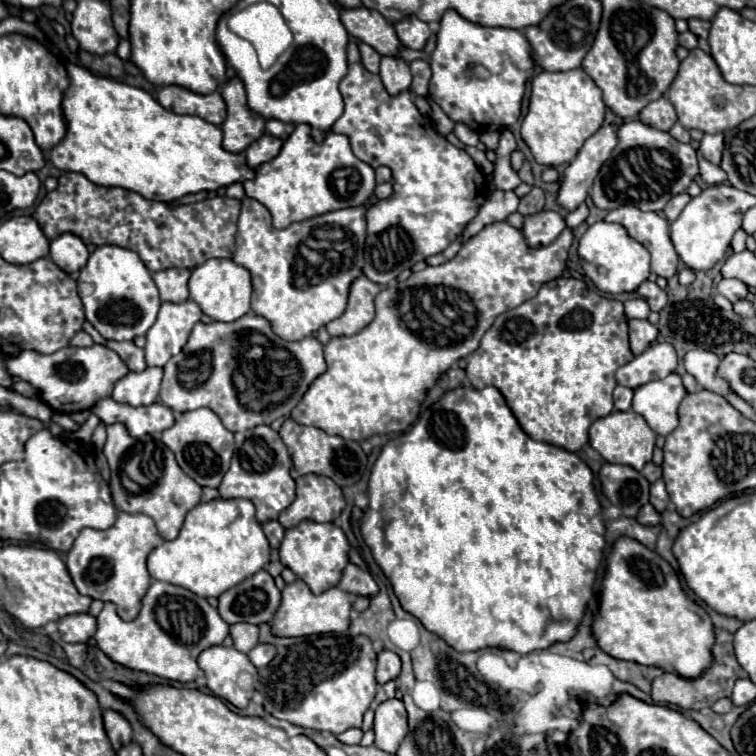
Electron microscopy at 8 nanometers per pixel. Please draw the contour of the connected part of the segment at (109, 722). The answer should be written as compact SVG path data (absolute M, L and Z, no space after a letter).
M104 710L104 728L114 750L120 750L120 744L128 744L128 740L132 740L130 722L116 710Z

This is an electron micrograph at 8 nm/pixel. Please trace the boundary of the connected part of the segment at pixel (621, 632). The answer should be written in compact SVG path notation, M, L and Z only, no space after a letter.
M618 538L612 546L606 564L606 576L602 580L600 612L592 624L592 630L598 638L598 646L606 654L618 660L638 662L644 666L656 664L656 668L662 668L664 672L670 672L672 666L682 678L702 676L714 662L712 648L716 642L716 634L708 612L686 596L676 572L662 556L658 556L656 552L648 550L644 544L632 538Z

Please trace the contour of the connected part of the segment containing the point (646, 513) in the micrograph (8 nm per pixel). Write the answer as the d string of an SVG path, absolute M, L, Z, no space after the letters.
M644 504L644 508L640 508L636 520L646 526L656 526L662 522L662 516L660 516L660 512L656 512L656 508L652 504Z

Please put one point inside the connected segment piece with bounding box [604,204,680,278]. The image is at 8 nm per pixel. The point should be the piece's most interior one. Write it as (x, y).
(649, 228)

